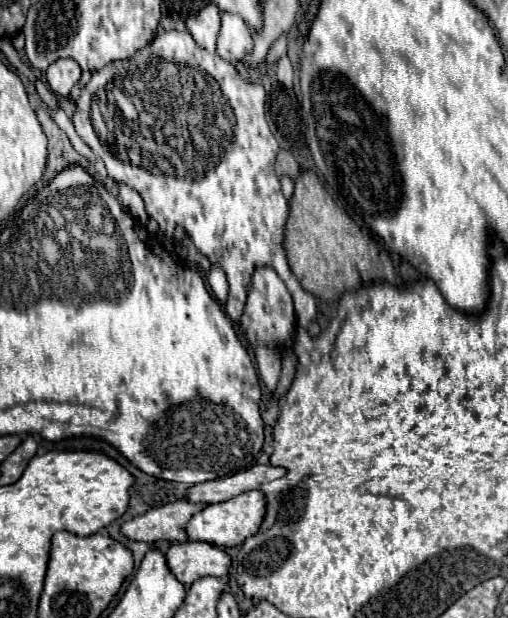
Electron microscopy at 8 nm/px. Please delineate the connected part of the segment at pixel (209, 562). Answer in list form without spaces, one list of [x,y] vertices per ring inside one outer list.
[[[185,541],[173,543],[165,551],[167,565],[177,581],[189,587],[195,579],[201,577],[223,577],[231,567],[231,557],[209,543],[201,541]]]

